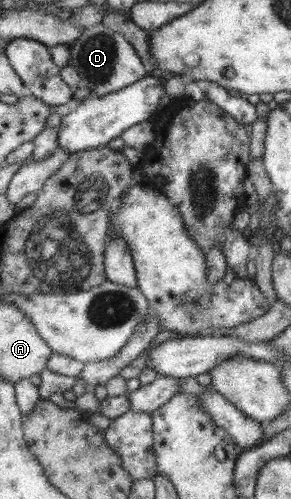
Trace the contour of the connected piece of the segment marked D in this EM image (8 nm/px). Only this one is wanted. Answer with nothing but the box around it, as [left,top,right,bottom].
[68,24,149,97]

